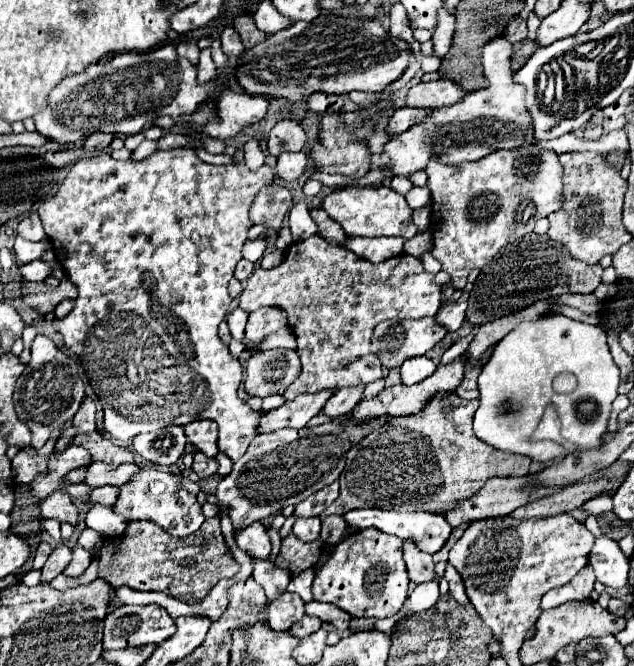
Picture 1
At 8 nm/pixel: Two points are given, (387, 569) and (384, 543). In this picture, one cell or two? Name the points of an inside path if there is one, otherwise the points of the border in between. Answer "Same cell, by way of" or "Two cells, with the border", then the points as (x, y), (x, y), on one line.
Same cell, by way of (390, 556)

